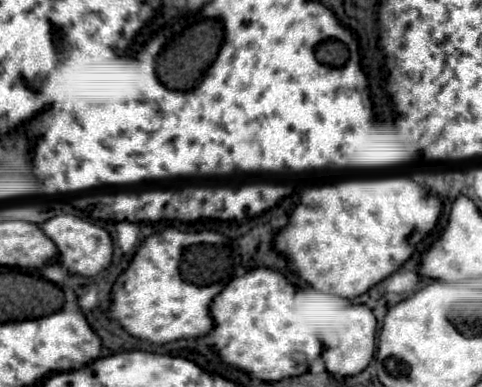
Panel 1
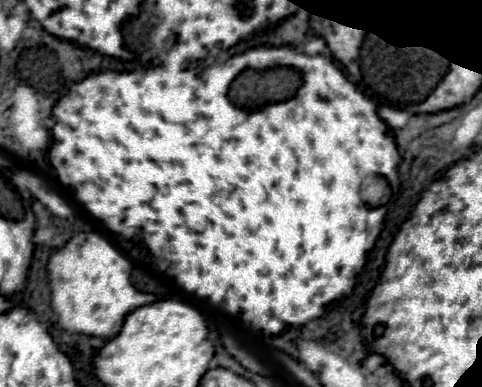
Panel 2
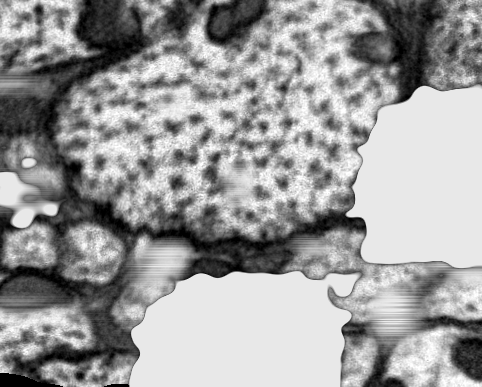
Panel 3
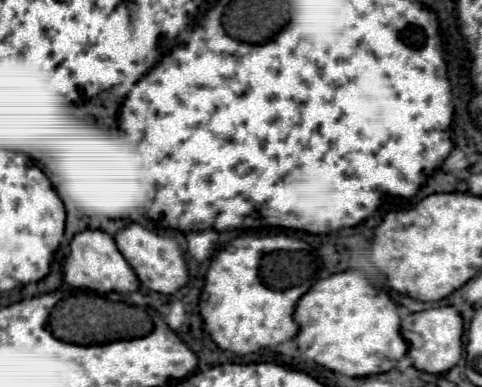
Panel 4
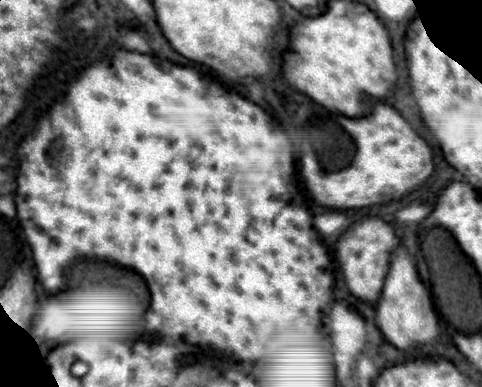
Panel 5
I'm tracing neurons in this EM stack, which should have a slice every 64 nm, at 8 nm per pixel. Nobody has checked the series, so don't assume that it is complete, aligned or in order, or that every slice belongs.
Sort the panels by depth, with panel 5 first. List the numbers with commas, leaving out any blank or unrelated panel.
5, 4, 1, 2, 3

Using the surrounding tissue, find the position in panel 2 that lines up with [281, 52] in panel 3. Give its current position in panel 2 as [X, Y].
[285, 145]

